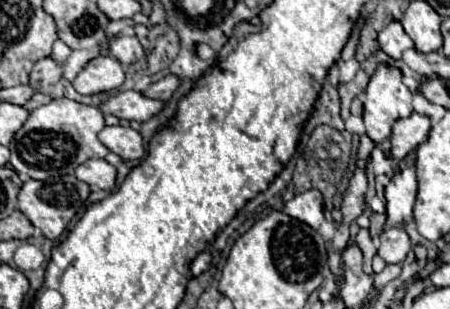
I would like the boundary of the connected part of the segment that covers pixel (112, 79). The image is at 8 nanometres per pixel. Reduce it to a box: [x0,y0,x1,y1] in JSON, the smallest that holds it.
[72,56,124,96]

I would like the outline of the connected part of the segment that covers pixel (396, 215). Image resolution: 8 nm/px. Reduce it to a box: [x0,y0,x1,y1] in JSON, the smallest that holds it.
[386,166,416,226]

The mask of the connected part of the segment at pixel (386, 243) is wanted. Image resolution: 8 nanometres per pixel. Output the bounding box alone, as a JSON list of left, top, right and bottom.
[378,228,412,264]

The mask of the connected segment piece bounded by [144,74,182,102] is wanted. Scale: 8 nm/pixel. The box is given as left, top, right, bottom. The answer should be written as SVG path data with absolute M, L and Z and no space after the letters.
M168 74L166 78L154 82L144 94L148 98L158 98L158 100L164 100L168 102L172 98L172 94L178 90L178 86L182 84L182 78L180 76L174 76L174 74Z

